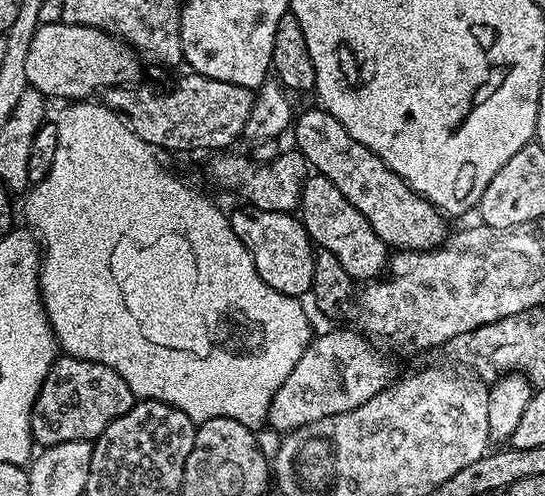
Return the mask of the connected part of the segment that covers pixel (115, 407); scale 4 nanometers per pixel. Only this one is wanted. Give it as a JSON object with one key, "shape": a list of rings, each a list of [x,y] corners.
{"shape":[[[62,354],[54,359],[37,390],[33,410],[29,413],[29,430],[34,444],[42,448],[76,439],[92,441],[115,421],[115,417],[130,411],[134,402],[133,390],[115,369],[90,359]]]}

